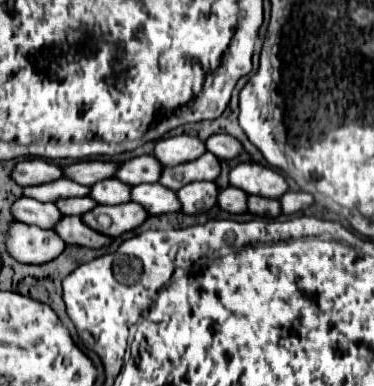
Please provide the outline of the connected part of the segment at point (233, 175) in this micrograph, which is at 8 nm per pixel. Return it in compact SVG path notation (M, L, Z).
M241 162L229 170L229 184L241 188L247 194L279 198L287 192L287 182L281 174L265 168L257 162Z

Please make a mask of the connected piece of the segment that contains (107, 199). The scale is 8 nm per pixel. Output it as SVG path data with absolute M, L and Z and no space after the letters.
M105 178L91 186L89 196L97 204L123 204L129 202L129 186L117 178Z

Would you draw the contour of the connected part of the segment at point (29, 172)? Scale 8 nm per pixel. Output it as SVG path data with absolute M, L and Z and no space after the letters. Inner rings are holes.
M31 158L15 164L13 168L13 182L19 186L35 186L35 184L45 184L51 180L61 178L61 168L57 164L45 162L41 158Z

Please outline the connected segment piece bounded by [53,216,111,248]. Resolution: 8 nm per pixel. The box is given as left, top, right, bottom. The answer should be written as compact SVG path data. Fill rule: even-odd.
M63 216L57 222L57 226L53 226L53 230L57 232L57 236L61 236L61 240L65 244L77 244L77 246L87 246L87 248L101 248L101 246L111 242L109 236L103 236L103 234L91 230L89 226L85 226L79 216Z

